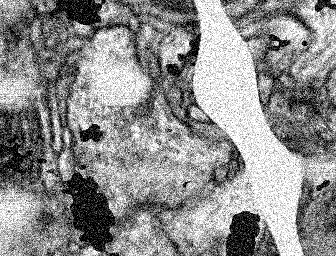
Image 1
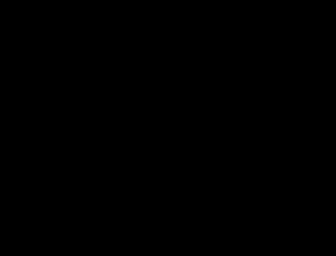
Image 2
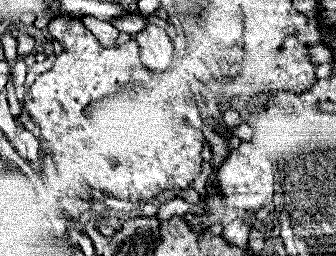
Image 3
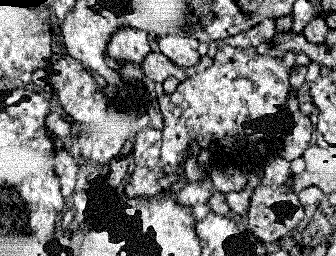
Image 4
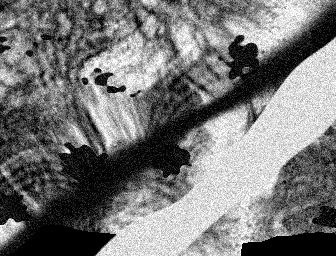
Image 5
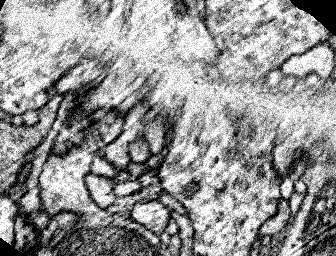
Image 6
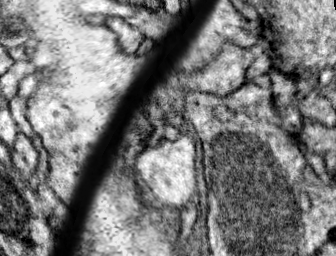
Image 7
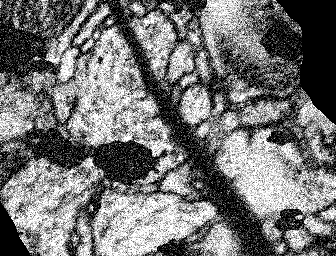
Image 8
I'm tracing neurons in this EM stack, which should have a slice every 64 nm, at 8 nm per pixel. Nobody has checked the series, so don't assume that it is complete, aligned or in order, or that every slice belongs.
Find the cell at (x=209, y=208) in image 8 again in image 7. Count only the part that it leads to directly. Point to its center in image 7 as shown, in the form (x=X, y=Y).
(x=166, y=168)

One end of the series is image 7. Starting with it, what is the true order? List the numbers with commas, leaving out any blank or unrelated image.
7, 3, 5, 8, 1, 6, 4

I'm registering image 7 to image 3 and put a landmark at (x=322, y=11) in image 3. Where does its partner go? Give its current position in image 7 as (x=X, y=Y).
(x=271, y=19)

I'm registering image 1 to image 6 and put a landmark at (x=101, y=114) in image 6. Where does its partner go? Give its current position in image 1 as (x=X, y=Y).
(x=286, y=108)

